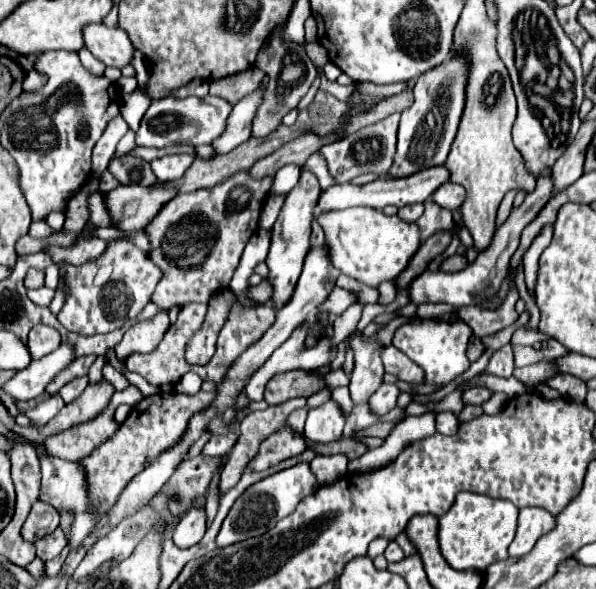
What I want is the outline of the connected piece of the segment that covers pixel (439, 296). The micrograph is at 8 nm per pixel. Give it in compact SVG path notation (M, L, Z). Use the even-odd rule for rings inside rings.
M544 175L544 177L540 177L536 181L534 193L526 195L524 203L520 207L512 209L510 217L496 231L496 237L494 237L492 245L488 247L488 251L480 253L474 263L470 263L468 267L464 267L462 271L456 271L456 273L424 271L420 277L416 277L412 281L412 285L410 285L410 299L412 299L412 303L448 303L452 307L464 307L464 305L480 305L482 301L488 301L488 299L496 297L504 277L508 275L510 257L518 249L522 229L530 221L536 219L536 215L550 201L550 197L552 197L552 175Z

